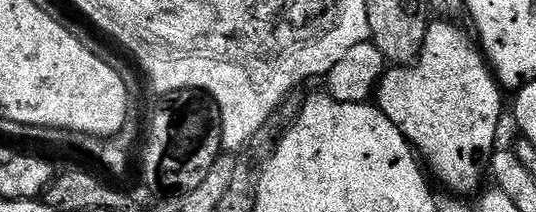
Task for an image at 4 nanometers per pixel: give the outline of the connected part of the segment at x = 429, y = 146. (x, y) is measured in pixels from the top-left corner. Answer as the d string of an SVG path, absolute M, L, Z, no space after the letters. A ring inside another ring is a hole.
M429 21L419 58L406 66L385 69L380 84L376 87L374 105L404 135L409 147L422 159L423 165L436 173L437 180L444 185L441 187L457 196L472 196L468 194L475 195L485 185L486 167L498 146L496 133L500 130L500 113L504 110L504 102L500 99L502 87L492 73L492 67L481 47L474 41L471 33L468 35L456 26L455 21Z

